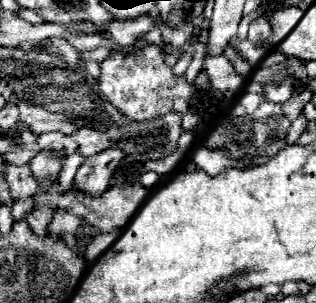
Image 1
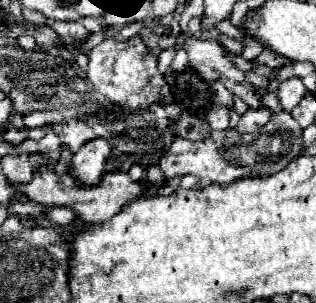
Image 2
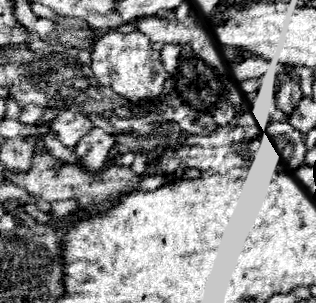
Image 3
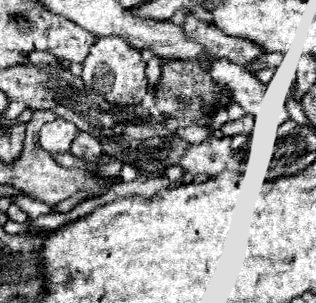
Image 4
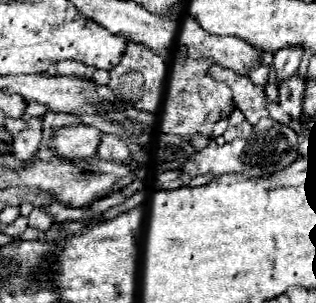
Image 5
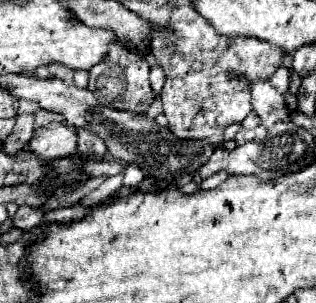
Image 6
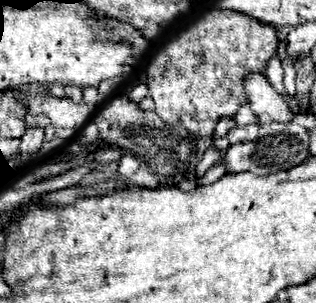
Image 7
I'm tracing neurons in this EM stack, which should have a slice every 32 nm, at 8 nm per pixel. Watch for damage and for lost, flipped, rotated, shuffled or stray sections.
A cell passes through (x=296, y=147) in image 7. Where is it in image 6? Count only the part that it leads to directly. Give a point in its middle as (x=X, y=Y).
(x=288, y=149)

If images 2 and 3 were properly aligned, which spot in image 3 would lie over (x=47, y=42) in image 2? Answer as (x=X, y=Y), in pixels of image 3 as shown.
(x=50, y=36)

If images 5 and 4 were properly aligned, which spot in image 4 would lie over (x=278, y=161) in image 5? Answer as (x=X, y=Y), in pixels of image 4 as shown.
(x=298, y=166)

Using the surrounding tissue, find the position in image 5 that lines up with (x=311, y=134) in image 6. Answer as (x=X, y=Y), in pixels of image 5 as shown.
(x=297, y=132)

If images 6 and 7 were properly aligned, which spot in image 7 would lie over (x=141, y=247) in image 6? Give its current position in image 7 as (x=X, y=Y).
(x=141, y=242)

